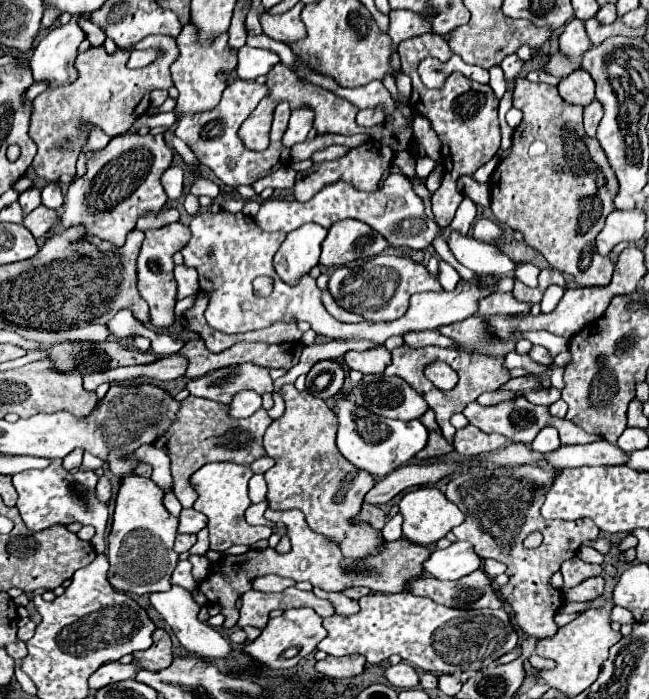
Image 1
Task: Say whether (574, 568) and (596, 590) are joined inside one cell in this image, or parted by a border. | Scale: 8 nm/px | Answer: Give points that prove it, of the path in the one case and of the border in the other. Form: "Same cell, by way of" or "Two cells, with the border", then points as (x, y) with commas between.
Two cells, with the border (563, 590), (568, 590), (572, 587), (575, 587), (576, 585), (582, 584), (586, 579), (589, 579), (590, 577), (601, 575)

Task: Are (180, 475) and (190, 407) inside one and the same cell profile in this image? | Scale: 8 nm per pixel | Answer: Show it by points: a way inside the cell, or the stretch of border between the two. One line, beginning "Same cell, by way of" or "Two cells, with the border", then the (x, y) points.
Same cell, by way of (195, 442)

